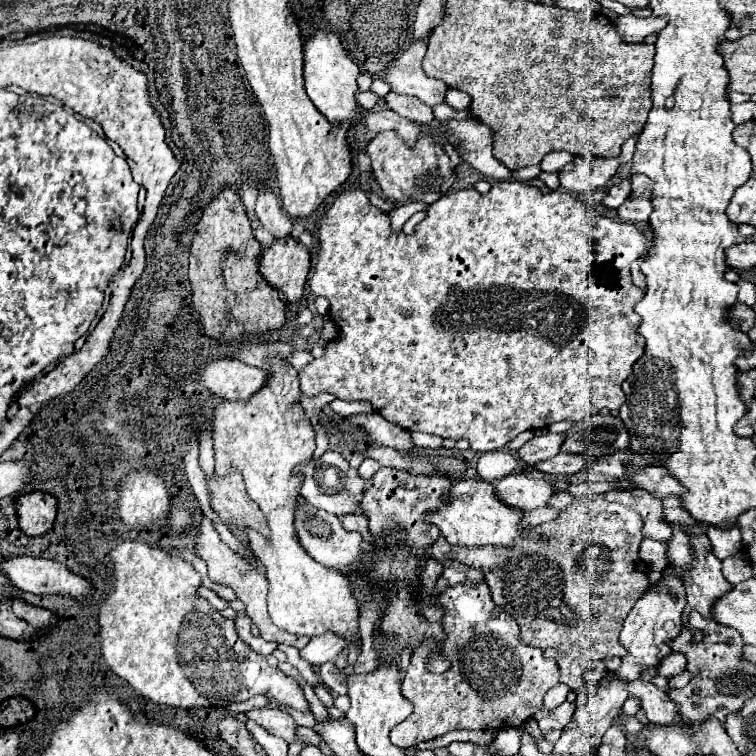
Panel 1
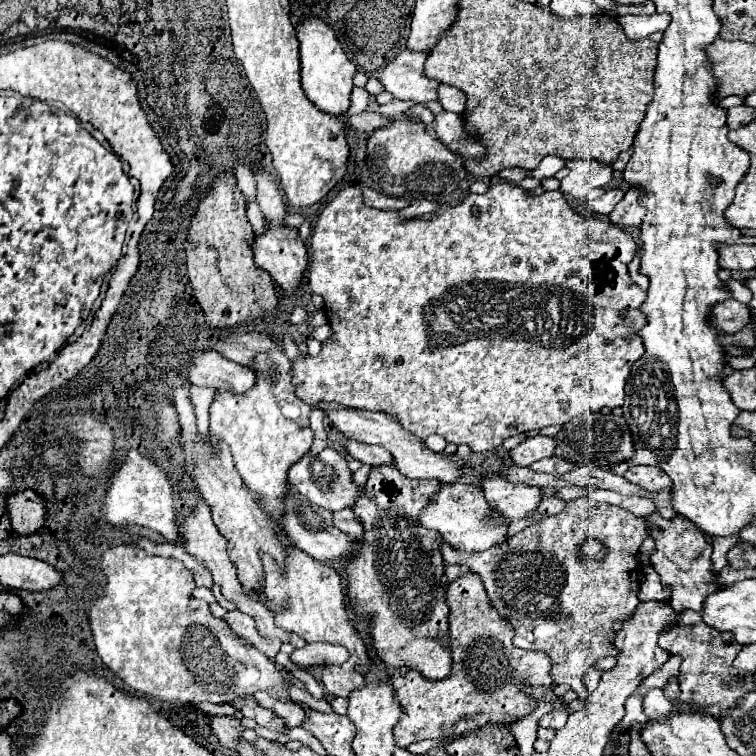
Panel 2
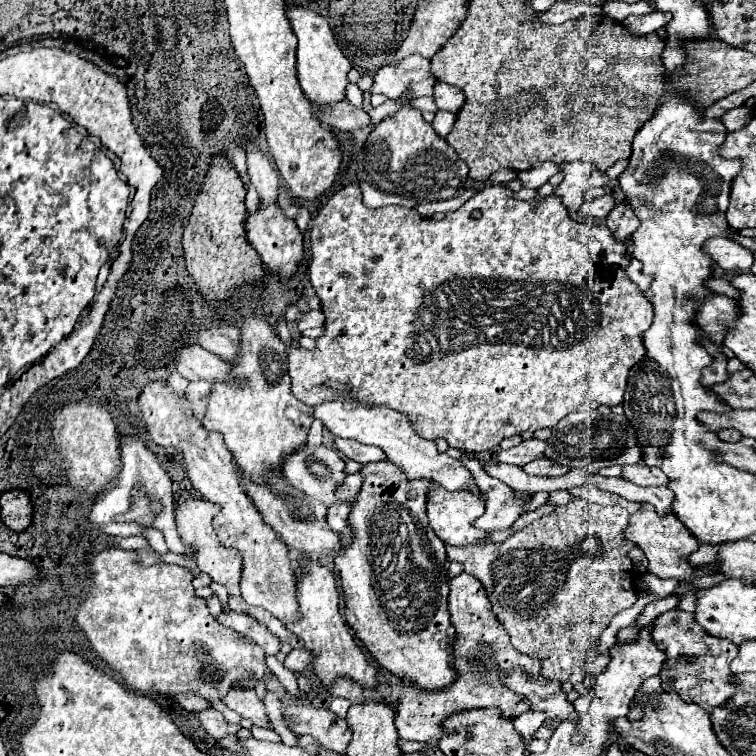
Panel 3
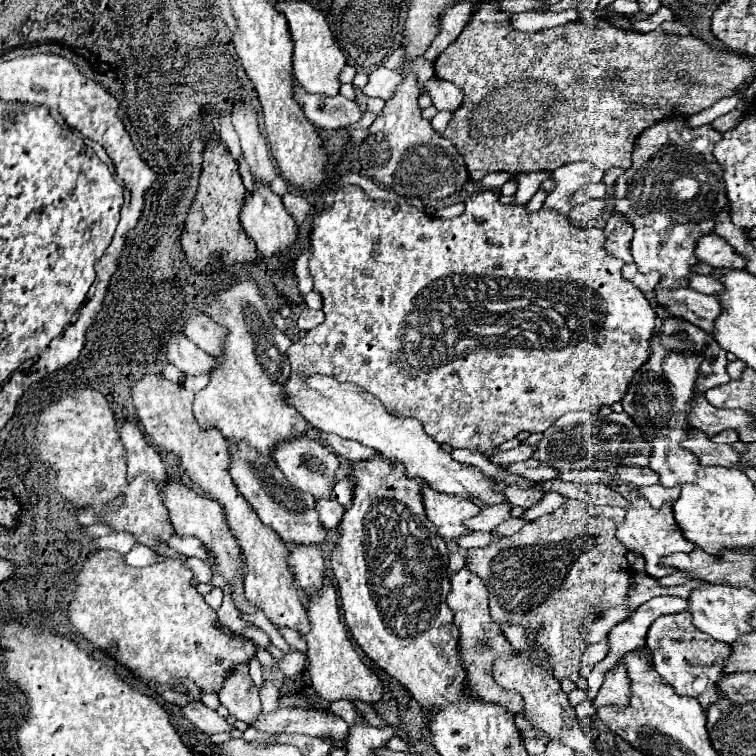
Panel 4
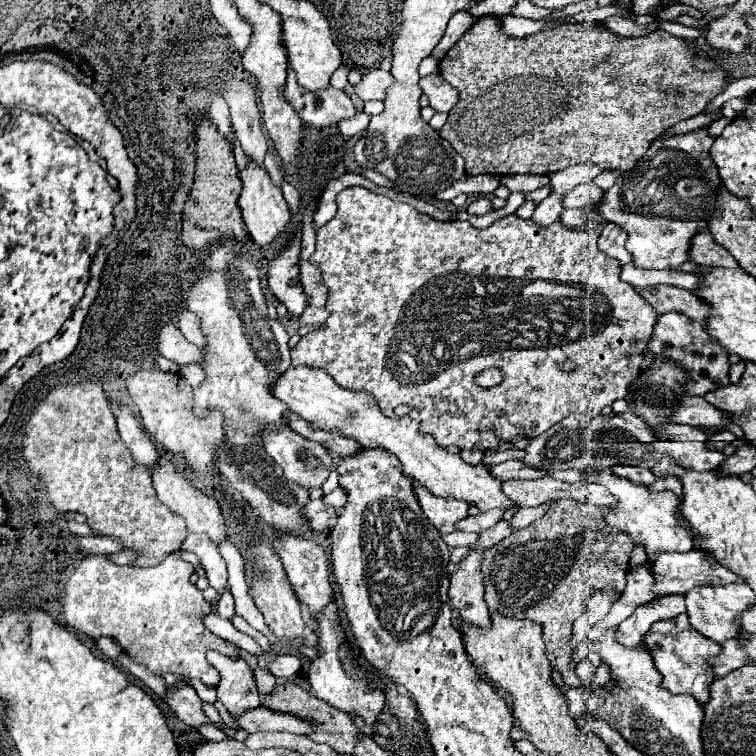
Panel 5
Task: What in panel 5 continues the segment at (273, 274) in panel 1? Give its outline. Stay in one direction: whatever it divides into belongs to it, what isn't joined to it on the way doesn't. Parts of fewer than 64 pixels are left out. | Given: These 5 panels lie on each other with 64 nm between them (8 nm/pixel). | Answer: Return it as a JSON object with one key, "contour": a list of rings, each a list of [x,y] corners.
{"contour":[[[248,160],[246,168],[238,172],[238,178],[242,180],[242,192],[238,198],[238,206],[242,210],[242,220],[248,228],[248,234],[258,246],[268,246],[272,238],[278,236],[282,228],[286,228],[286,224],[290,222],[290,212],[282,198],[282,190],[270,180],[270,174],[252,160]]]}

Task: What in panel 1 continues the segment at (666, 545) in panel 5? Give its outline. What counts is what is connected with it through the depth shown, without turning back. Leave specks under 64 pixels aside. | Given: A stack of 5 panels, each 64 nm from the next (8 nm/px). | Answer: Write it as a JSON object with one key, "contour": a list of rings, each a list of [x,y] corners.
{"contour":[[[694,524],[690,528],[682,528],[682,532],[688,534],[690,538],[690,546],[692,546],[692,566],[690,570],[686,570],[682,574],[682,584],[684,584],[684,592],[686,592],[686,608],[684,608],[684,618],[682,620],[688,620],[688,612],[690,610],[698,610],[702,616],[710,618],[710,612],[712,612],[712,604],[724,596],[724,592],[730,592],[732,590],[732,584],[728,584],[722,576],[722,570],[720,570],[720,560],[712,554],[712,544],[706,536],[706,528],[700,526],[700,524]]]}

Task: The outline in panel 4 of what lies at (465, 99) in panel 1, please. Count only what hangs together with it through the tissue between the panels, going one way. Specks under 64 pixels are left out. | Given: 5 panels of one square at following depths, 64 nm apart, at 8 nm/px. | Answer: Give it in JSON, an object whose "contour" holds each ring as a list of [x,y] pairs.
{"contour":[[[432,76],[432,78],[424,84],[424,88],[426,88],[426,92],[430,94],[432,104],[434,104],[438,110],[454,112],[454,110],[462,104],[462,92],[460,92],[460,88],[456,88],[452,82],[440,80],[438,76]]]}

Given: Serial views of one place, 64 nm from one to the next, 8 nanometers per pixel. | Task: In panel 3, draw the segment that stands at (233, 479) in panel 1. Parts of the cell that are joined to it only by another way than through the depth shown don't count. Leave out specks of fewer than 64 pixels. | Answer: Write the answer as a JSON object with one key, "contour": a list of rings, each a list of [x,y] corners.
{"contour":[[[150,382],[140,390],[138,404],[146,422],[146,428],[152,432],[158,446],[174,446],[184,456],[184,466],[192,486],[202,494],[202,498],[220,504],[222,510],[216,516],[216,532],[224,546],[240,550],[244,572],[242,572],[242,598],[252,604],[268,610],[280,622],[300,620],[298,600],[296,600],[296,574],[288,558],[288,546],[280,536],[264,524],[260,512],[252,500],[248,500],[232,454],[228,452],[222,436],[218,432],[206,432],[202,424],[194,418],[190,402],[186,396],[178,396],[164,382]]]}

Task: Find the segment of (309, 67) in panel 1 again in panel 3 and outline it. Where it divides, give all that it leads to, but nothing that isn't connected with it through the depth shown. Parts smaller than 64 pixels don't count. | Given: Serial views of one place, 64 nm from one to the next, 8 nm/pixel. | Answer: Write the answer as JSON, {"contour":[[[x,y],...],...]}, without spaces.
{"contour":[[[290,8],[290,10],[286,10],[286,14],[288,14],[292,30],[298,38],[296,70],[298,70],[298,82],[300,82],[306,98],[316,100],[318,104],[330,104],[334,100],[344,100],[344,88],[348,84],[346,74],[352,68],[352,64],[348,62],[348,58],[342,54],[340,46],[336,44],[326,18],[308,8]]]}

